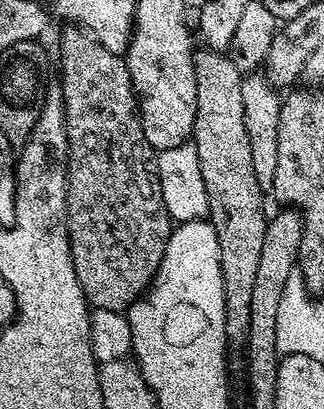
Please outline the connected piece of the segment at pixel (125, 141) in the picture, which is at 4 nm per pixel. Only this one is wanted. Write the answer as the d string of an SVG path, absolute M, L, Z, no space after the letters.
M69 26L66 29L66 32L61 36L61 68L63 72L61 74L59 95L61 103L65 105L65 129L69 139L69 163L67 165L67 187L69 193L65 203L65 211L69 222L69 249L73 259L73 269L79 278L79 286L85 292L86 301L94 309L102 308L103 310L124 313L135 301L141 299L143 293L153 283L153 276L163 262L165 247L175 224L161 197L154 157L149 157L151 149L147 138L143 134L141 114L137 110L137 94L133 91L133 83L131 82L128 66L126 66L124 59L120 55L105 49L97 40L92 39L88 32L76 26Z

